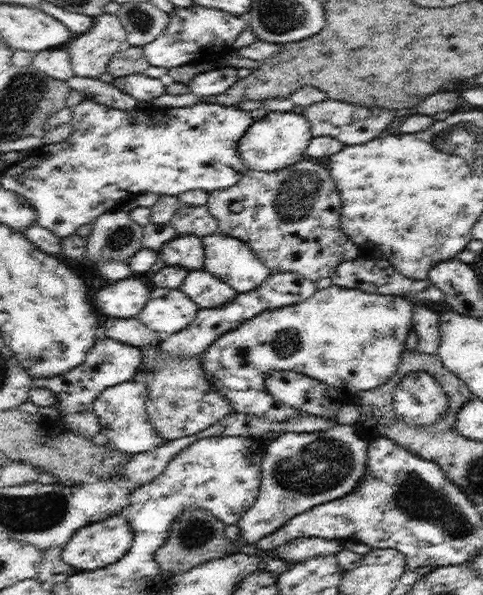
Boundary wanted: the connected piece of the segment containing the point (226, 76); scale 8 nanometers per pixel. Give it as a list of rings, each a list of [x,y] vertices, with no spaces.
[[[225,66],[199,75],[189,83],[189,86],[192,88],[192,92],[200,96],[222,95],[238,80],[240,80],[238,68]]]

